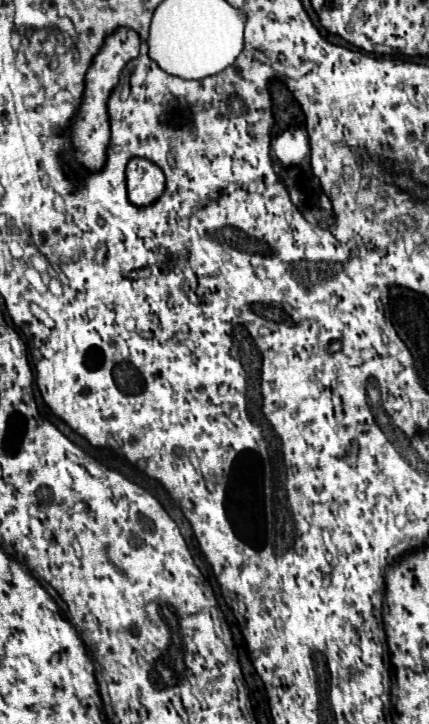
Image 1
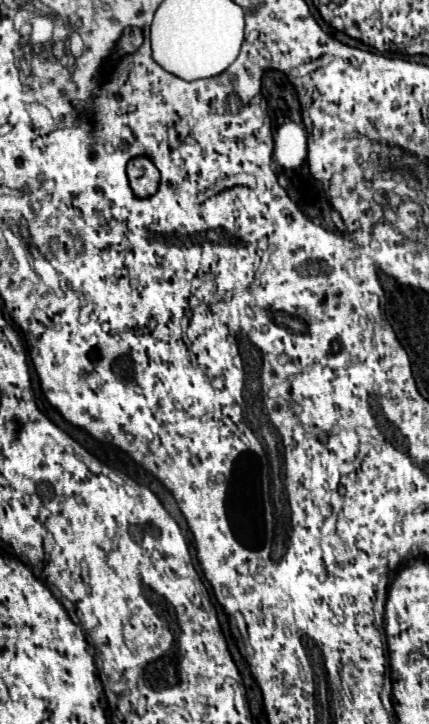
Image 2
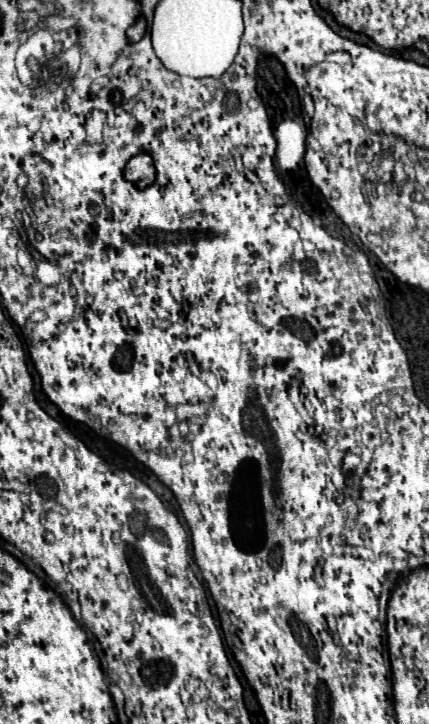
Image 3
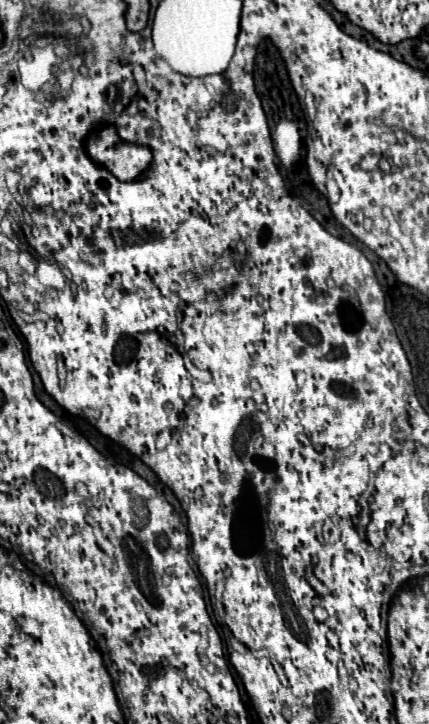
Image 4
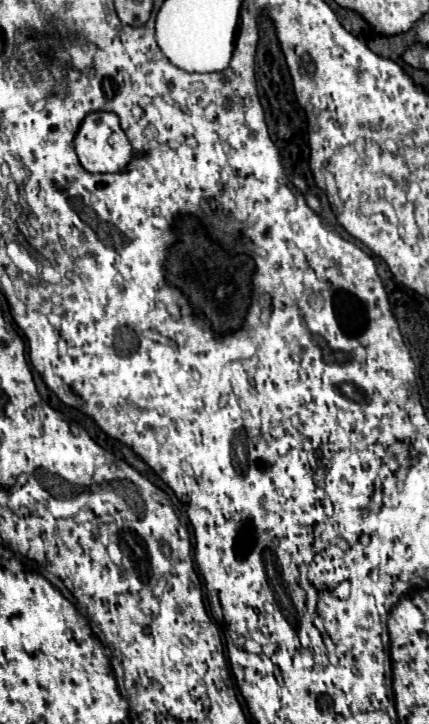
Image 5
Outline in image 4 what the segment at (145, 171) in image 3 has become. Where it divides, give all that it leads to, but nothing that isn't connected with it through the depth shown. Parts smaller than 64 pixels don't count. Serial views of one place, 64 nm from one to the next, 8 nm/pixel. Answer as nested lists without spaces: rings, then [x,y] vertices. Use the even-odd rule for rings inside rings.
[[[112,124],[92,132],[84,142],[84,148],[96,164],[108,168],[118,180],[138,178],[138,174],[142,174],[152,160],[152,152],[148,148],[124,144],[124,140],[116,136],[116,128],[112,128]]]

